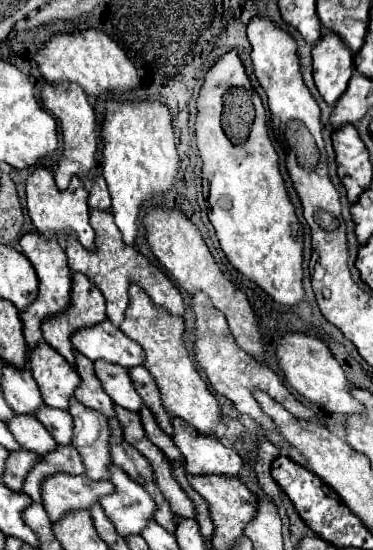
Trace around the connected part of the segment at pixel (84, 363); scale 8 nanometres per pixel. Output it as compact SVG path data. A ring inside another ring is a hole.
M73 350L73 352L75 352L75 368L77 368L79 378L81 378L81 384L75 390L75 398L81 404L85 404L85 406L89 406L89 408L93 408L97 412L101 412L103 416L113 418L115 416L113 402L109 400L109 396L103 392L99 380L95 378L93 362L87 360L83 354L79 354L77 350Z

